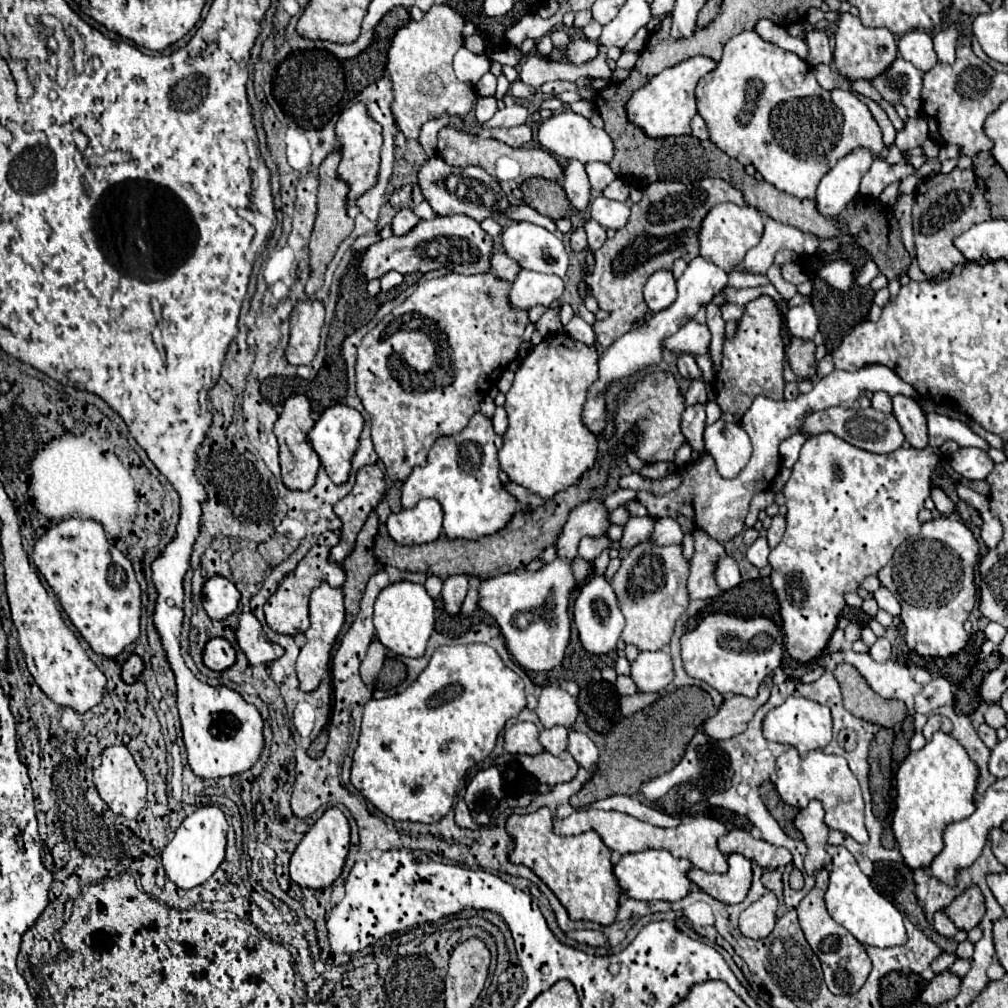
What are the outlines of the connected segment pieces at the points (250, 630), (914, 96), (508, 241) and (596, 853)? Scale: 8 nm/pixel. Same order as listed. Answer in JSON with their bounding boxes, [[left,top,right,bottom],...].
[[235,611,283,665],[871,57,923,117],[501,221,569,277],[505,807,621,925]]

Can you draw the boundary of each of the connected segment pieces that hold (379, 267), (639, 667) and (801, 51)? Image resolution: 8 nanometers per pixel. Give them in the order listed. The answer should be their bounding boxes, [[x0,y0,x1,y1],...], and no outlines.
[[357,215,493,281],[631,651,673,693],[755,19,807,59]]

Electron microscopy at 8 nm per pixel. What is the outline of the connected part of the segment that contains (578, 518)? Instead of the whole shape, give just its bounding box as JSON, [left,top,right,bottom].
[555,499,611,559]

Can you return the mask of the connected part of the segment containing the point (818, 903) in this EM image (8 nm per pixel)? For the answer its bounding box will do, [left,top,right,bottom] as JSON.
[797,869,871,995]

